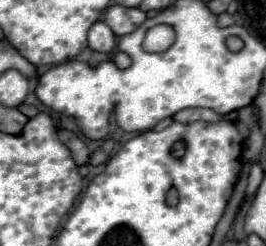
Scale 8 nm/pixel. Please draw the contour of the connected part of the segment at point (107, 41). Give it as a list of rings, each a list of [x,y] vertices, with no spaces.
[[[97,21],[89,29],[89,47],[101,53],[111,53],[115,49],[115,35],[103,21]]]

